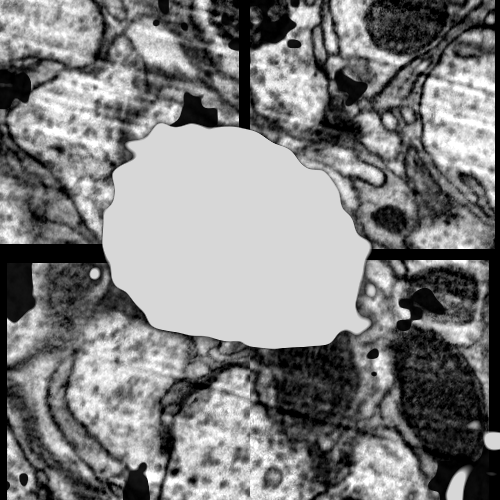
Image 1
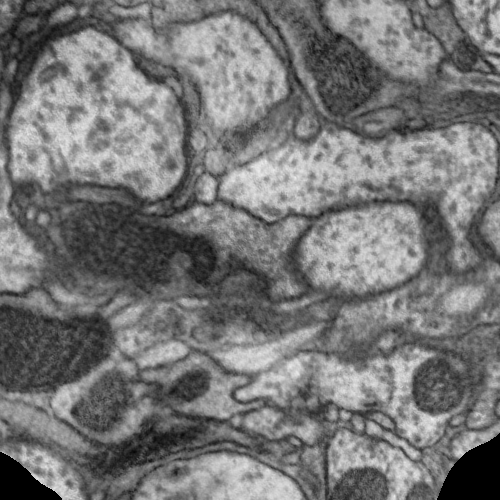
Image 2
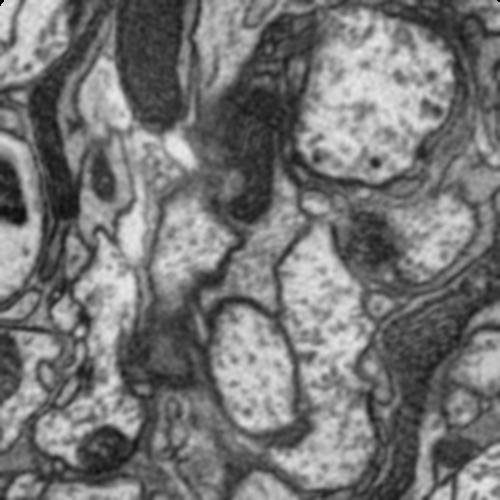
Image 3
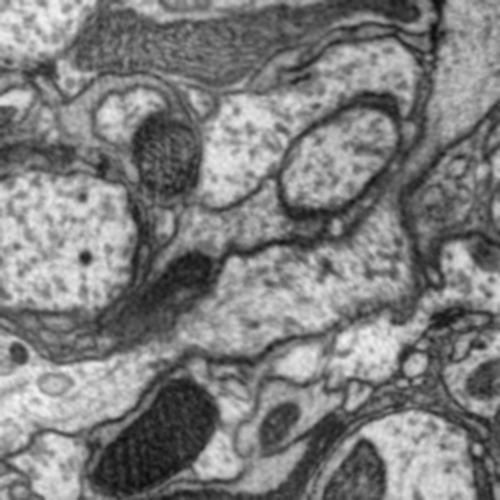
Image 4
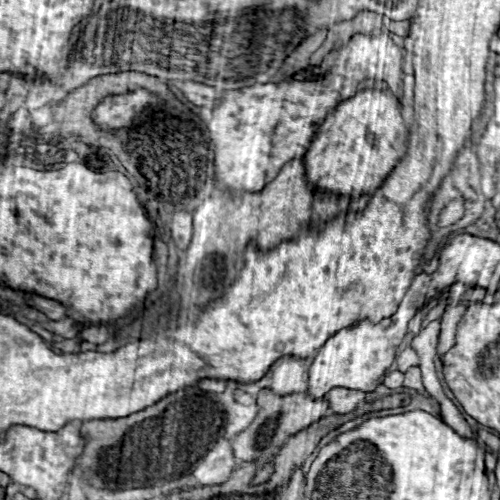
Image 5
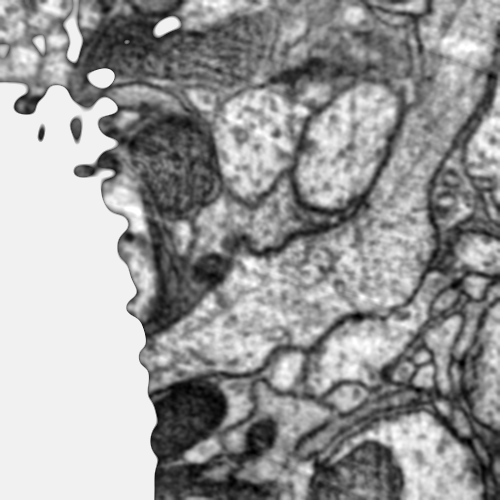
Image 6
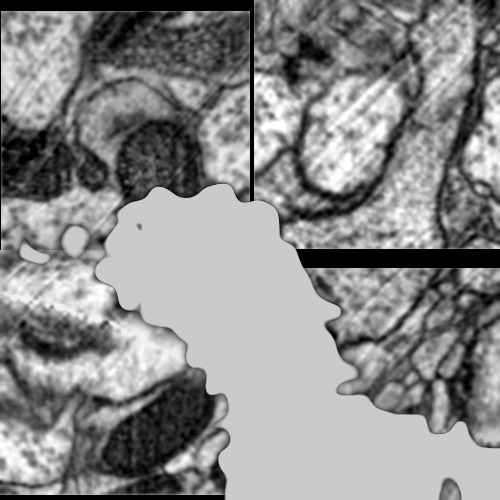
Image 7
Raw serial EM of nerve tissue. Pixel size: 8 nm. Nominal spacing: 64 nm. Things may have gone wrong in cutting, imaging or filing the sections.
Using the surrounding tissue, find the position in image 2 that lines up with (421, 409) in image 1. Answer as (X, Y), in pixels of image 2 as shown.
(15, 322)

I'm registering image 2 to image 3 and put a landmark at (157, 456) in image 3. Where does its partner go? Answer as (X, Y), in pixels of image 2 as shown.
(450, 341)

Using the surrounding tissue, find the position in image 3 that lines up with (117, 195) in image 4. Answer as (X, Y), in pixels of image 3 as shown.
(374, 179)

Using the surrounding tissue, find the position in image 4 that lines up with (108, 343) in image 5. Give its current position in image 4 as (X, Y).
(100, 347)

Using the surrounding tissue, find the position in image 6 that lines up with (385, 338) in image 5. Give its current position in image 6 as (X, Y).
(398, 328)

